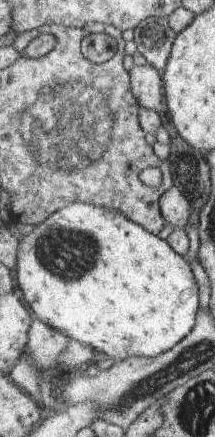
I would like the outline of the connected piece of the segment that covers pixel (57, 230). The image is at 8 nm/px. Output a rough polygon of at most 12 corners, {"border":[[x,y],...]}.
{"border":[[76,202],[20,241],[44,323],[116,361],[195,328],[189,261]]}

